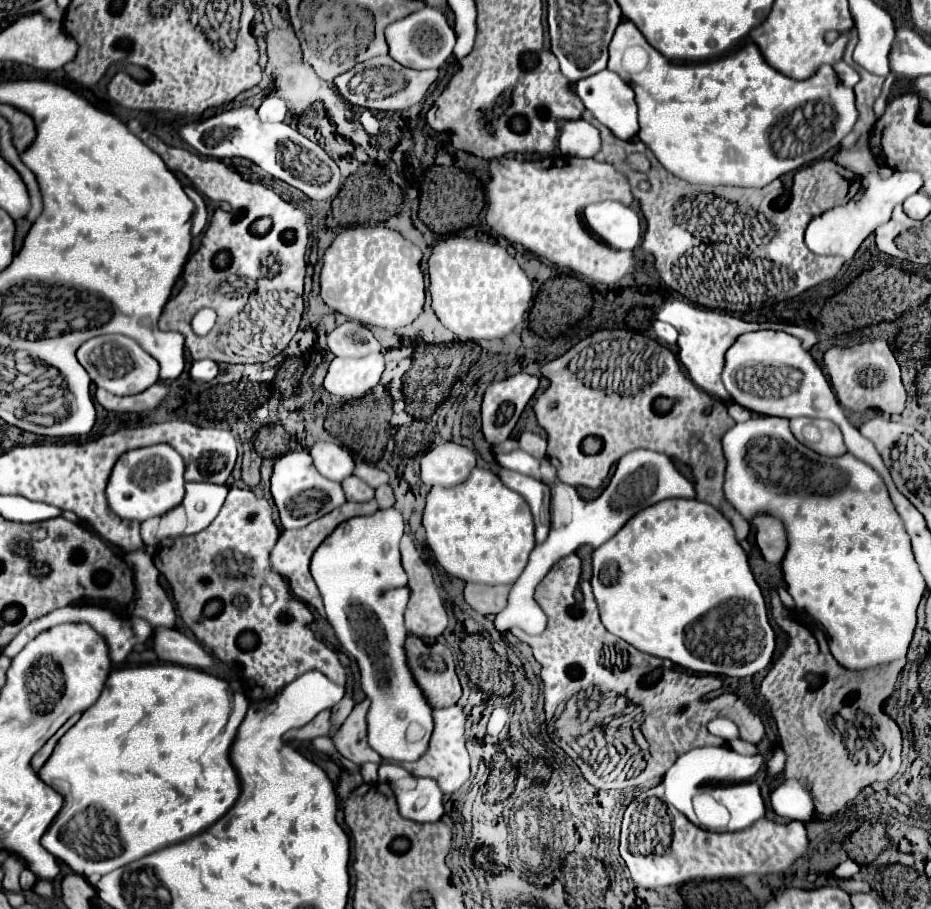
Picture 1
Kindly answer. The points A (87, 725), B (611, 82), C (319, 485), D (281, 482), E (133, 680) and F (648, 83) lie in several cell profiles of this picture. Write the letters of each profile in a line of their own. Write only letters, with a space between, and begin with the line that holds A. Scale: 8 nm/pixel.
A E
B
C D
F

